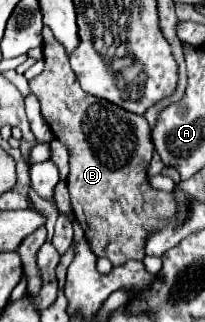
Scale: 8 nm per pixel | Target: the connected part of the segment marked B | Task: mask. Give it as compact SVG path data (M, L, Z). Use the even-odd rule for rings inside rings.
M43 27L43 59L43 73L33 77L29 87L41 103L41 115L53 135L69 147L71 171L67 187L85 239L97 257L107 257L113 265L123 265L129 259L143 261L147 233L163 227L177 209L171 193L157 191L149 185L147 167L153 157L149 123L143 115L87 95L69 67L69 55L65 55L65 49L55 41L49 27ZM85 121L87 137L83 131Z

